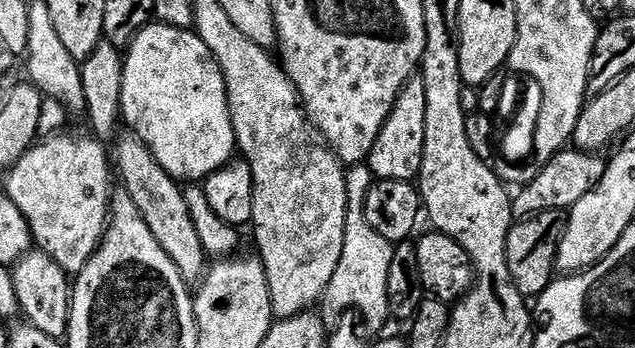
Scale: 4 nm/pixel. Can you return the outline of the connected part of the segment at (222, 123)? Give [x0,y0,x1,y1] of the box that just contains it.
[121,22,238,182]

